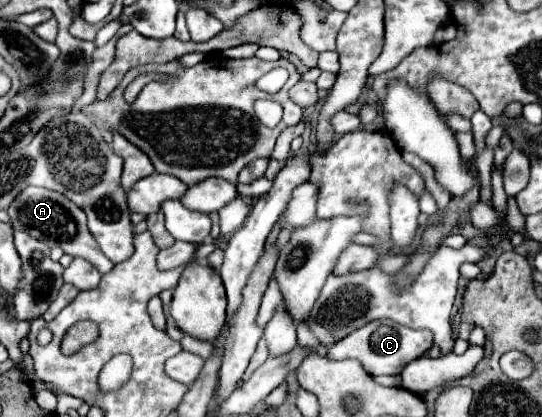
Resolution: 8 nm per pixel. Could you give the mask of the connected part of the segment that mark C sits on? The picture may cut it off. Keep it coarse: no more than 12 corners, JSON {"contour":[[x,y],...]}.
{"contour":[[371,321],[327,357],[399,375],[433,345],[427,329]]}

